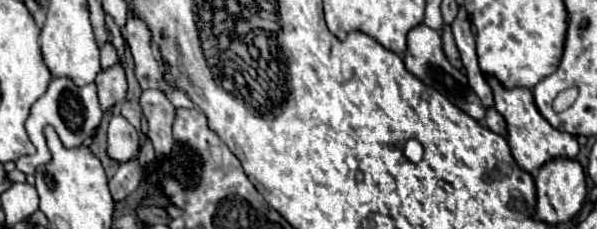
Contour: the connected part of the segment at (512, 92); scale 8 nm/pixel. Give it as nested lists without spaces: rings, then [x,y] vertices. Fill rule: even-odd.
[[[486,76],[486,82],[490,84],[492,92],[494,92],[494,108],[504,116],[506,126],[508,126],[508,134],[506,140],[510,144],[512,156],[518,162],[518,166],[526,172],[534,172],[538,170],[544,162],[556,158],[556,156],[566,156],[566,158],[576,158],[578,154],[578,142],[572,134],[568,132],[560,132],[556,128],[550,126],[550,122],[538,112],[532,90],[524,88],[524,86],[516,86],[516,88],[504,88],[500,84],[498,78],[494,76]]]

